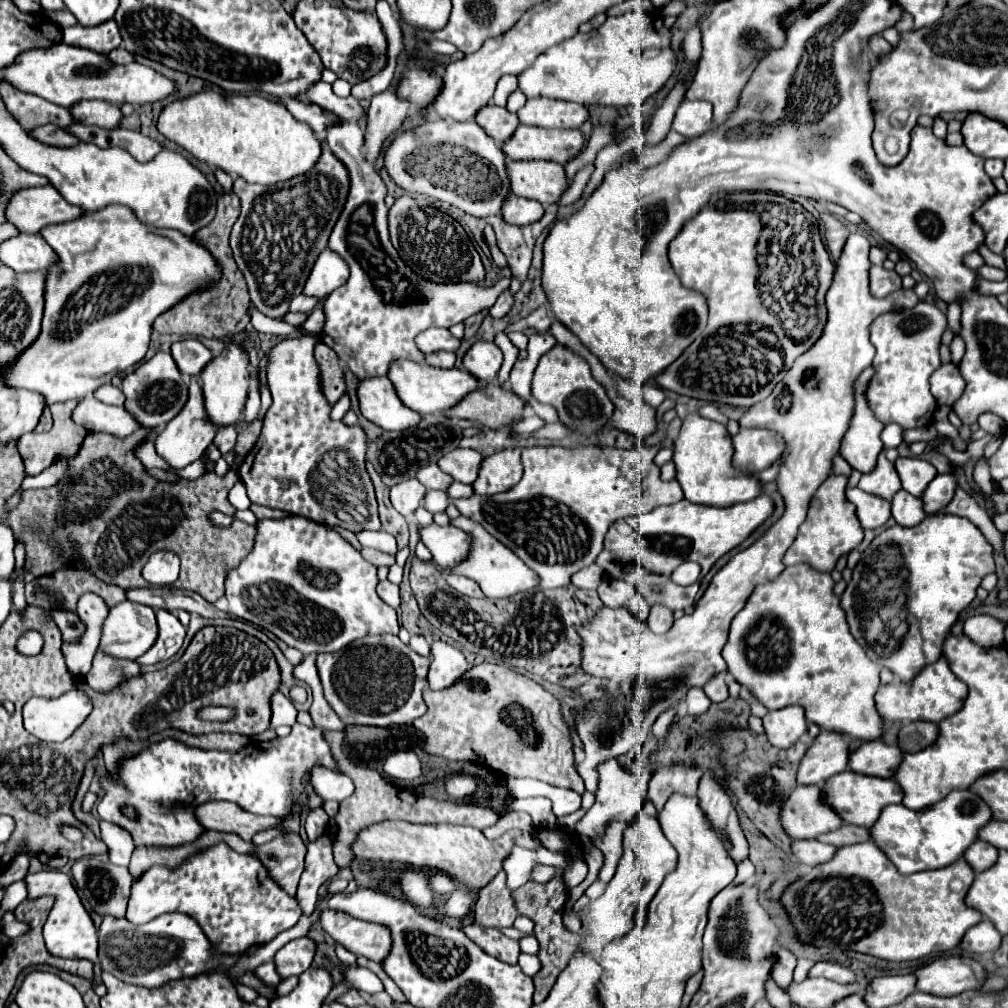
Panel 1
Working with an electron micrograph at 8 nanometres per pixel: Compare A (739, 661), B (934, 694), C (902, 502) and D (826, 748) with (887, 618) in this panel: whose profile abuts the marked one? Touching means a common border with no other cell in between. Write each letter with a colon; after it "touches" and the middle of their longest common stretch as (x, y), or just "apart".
A: touches (854, 637)
B: touches (923, 668)
C: touches (913, 527)
D: apart

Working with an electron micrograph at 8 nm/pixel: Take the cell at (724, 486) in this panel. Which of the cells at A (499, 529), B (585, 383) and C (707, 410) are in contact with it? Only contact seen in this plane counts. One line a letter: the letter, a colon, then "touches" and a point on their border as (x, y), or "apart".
A: touches (680, 486)
B: apart
C: touches (710, 419)

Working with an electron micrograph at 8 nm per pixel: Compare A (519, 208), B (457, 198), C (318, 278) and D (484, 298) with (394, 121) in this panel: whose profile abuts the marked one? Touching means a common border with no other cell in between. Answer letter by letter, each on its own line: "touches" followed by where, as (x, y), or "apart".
A: apart
B: touches (389, 139)
C: apart
D: touches (363, 150)

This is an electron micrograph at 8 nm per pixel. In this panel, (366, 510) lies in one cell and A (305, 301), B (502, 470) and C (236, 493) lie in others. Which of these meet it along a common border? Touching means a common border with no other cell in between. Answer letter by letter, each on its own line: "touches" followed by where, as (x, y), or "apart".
A: apart
B: apart
C: touches (246, 491)

